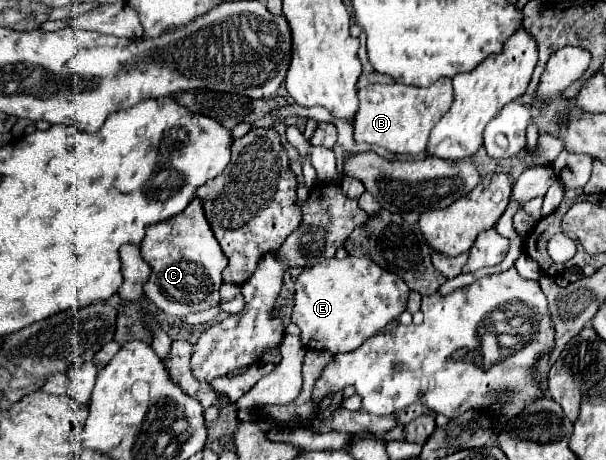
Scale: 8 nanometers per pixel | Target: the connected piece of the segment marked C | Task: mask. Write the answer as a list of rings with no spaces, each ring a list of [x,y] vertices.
[[[194,199],[186,211],[174,219],[150,225],[146,237],[140,243],[142,259],[152,267],[150,281],[146,283],[146,297],[168,315],[186,317],[196,311],[206,311],[220,303],[218,289],[222,285],[222,271],[226,267],[226,255],[218,247],[210,223],[202,209],[202,199]]]

